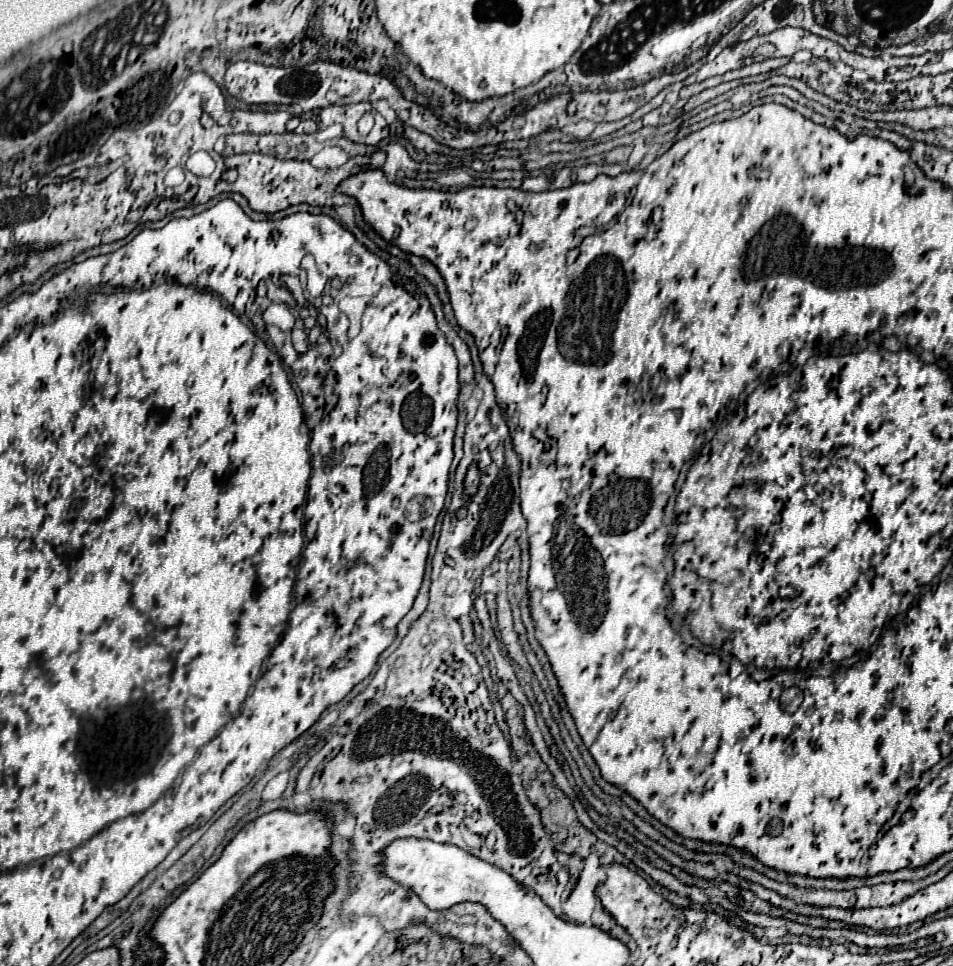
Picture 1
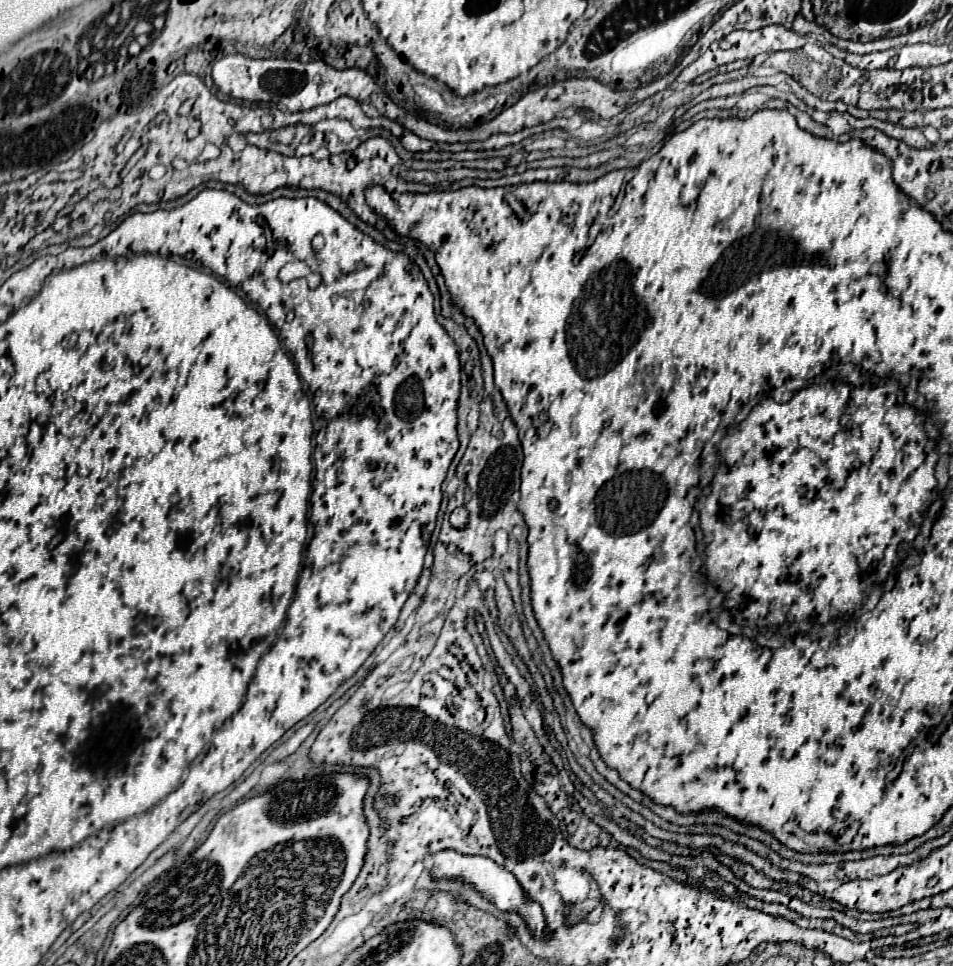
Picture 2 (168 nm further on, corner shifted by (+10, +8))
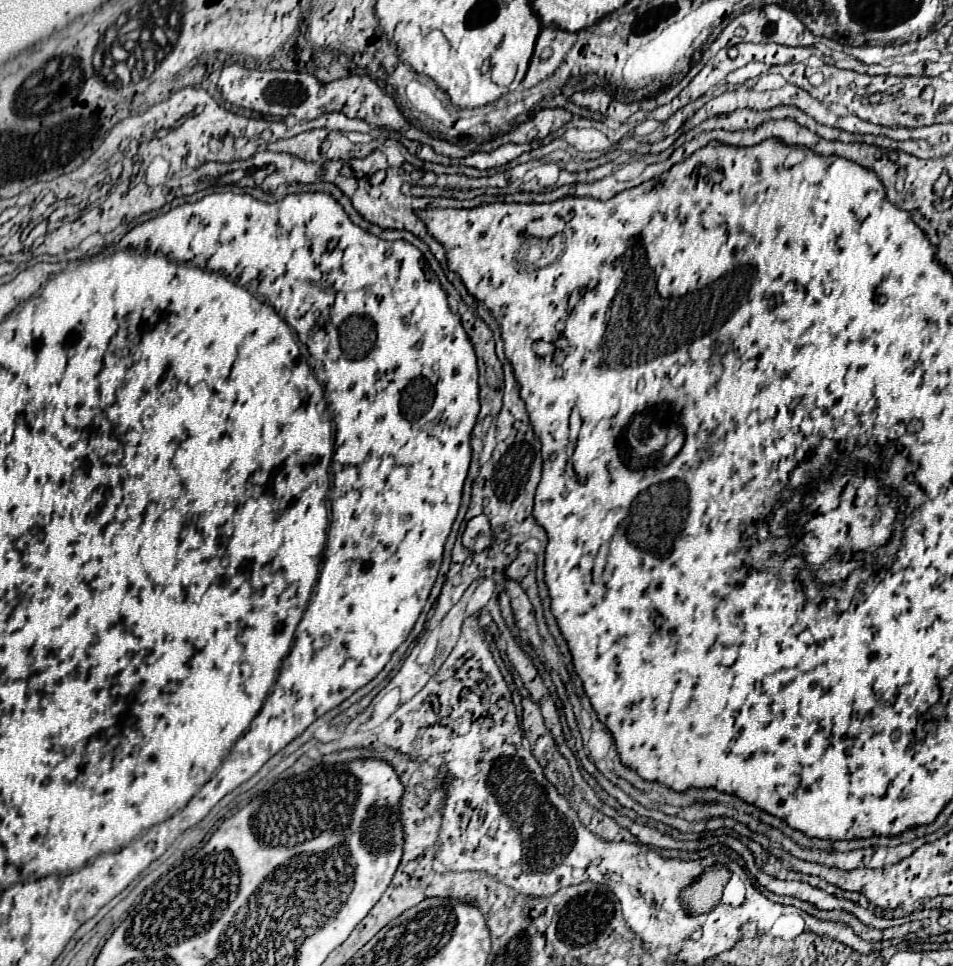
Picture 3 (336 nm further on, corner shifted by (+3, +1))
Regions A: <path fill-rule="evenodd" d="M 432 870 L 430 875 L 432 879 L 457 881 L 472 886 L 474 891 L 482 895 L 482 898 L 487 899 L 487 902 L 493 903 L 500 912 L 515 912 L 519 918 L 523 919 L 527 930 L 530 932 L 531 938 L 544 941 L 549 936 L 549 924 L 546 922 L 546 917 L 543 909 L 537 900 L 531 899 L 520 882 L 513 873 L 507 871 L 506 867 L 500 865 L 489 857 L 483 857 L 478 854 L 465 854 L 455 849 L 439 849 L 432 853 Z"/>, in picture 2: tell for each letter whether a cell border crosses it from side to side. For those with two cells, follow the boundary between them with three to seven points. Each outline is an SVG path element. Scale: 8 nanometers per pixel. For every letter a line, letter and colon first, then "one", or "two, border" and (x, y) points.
A: one

